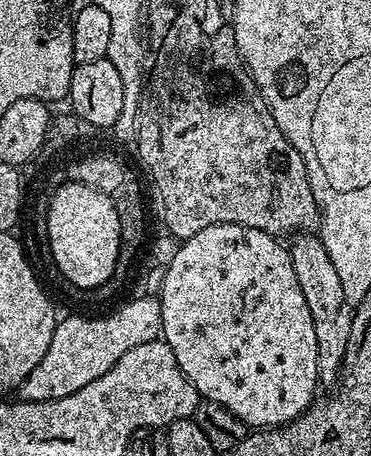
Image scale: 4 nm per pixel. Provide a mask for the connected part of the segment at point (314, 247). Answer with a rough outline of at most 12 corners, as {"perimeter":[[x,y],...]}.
{"perimeter":[[297,234],[291,266],[315,322],[317,378],[336,385],[354,305],[320,235]]}

